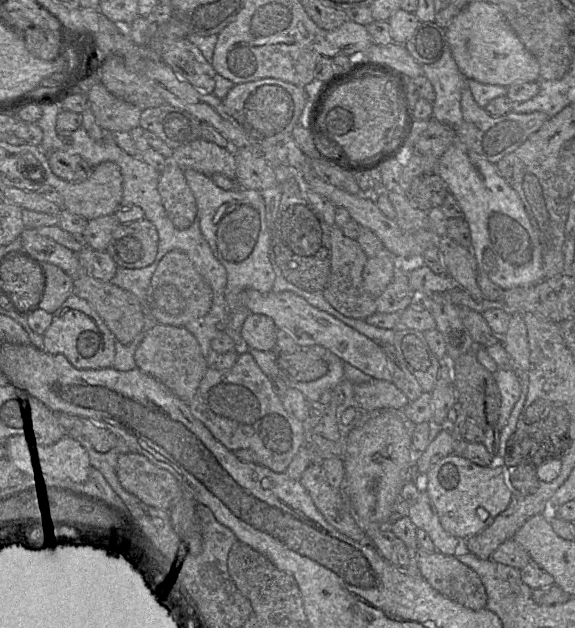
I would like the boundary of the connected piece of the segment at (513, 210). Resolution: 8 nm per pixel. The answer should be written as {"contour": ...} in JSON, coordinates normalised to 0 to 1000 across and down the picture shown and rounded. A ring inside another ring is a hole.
{"contour":[[[798,226],[786,229],[763,252],[760,275],[776,290],[783,307],[797,320],[807,350],[814,355],[821,401],[833,432],[877,462],[930,454],[946,446],[941,390],[911,326],[899,306],[878,288],[863,261],[816,239]]]}

